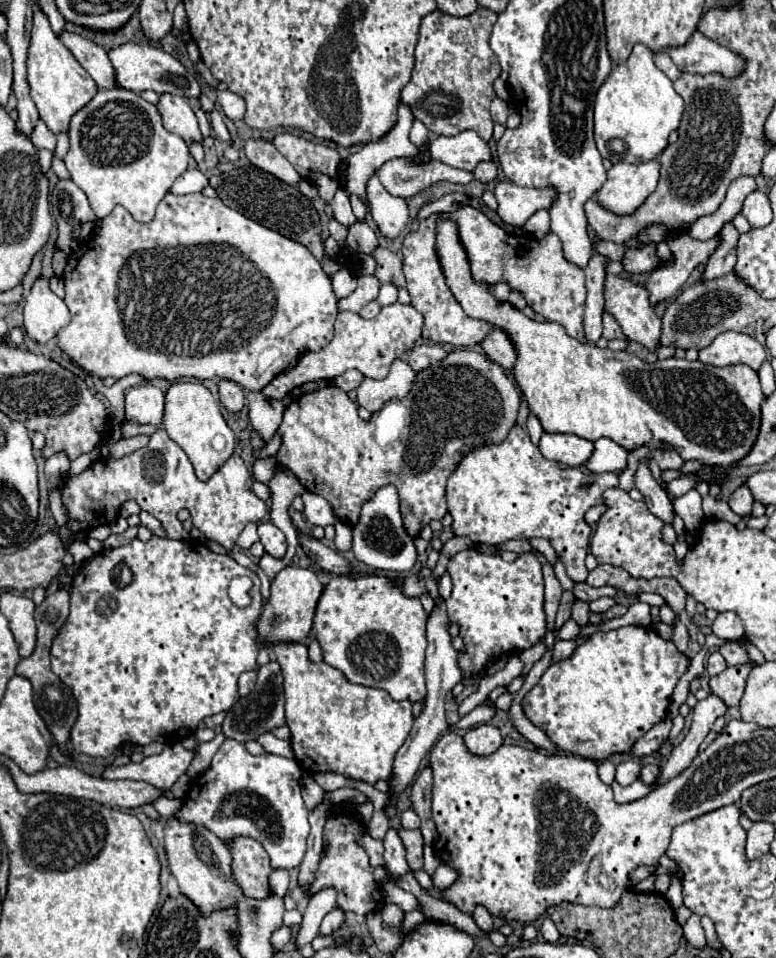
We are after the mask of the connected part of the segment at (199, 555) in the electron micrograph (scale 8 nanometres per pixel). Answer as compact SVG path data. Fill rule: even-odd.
M152 537L148 543L142 543L140 539L134 539L132 543L118 547L118 549L104 549L94 555L92 561L88 561L84 567L78 569L78 573L72 579L70 589L70 615L58 635L52 641L50 659L52 659L52 671L72 689L78 705L78 719L72 725L70 731L70 747L76 753L86 753L92 757L108 757L116 747L126 743L138 743L148 745L152 741L158 743L176 743L184 737L192 735L198 727L198 723L214 713L228 711L238 701L238 675L250 669L256 669L256 657L258 657L258 643L256 643L256 619L262 613L262 595L260 595L260 579L246 567L238 565L228 555L212 553L206 545L186 539L186 541L174 541L174 539L160 539ZM246 575L252 579L250 597L252 603L244 609L236 607L228 597L228 583L238 577Z

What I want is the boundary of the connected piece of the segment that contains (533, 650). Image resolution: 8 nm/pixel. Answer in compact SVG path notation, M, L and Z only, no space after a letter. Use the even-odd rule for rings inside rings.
M536 643L534 647L530 647L530 649L526 649L526 651L520 653L520 659L522 659L522 663L524 663L524 671L522 671L522 675L528 675L530 667L534 665L534 661L538 661L538 659L544 655L544 651L546 651L544 643Z

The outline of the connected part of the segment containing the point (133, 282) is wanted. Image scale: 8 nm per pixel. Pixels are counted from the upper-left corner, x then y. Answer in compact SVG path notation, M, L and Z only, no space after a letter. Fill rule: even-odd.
M168 193L150 223L140 223L132 219L132 215L122 207L116 205L114 211L102 219L102 229L98 235L80 243L80 249L68 257L68 265L64 269L64 285L66 285L66 305L70 309L72 321L58 333L60 349L88 375L96 375L100 379L114 377L122 379L130 373L140 373L146 379L180 379L180 377L194 377L194 379L230 379L242 385L244 389L256 391L264 389L272 377L288 367L292 367L304 349L320 351L334 333L334 319L338 315L336 303L338 297L332 291L330 275L324 273L322 263L300 243L252 221L246 219L242 213L226 207L218 197L208 199L202 193L182 195L176 197Z

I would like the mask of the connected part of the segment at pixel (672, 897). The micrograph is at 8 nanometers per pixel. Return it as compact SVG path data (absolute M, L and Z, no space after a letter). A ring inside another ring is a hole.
M680 873L672 875L672 885L670 885L668 893L666 893L666 899L668 899L668 903L670 903L674 909L682 905L682 877L680 877Z

